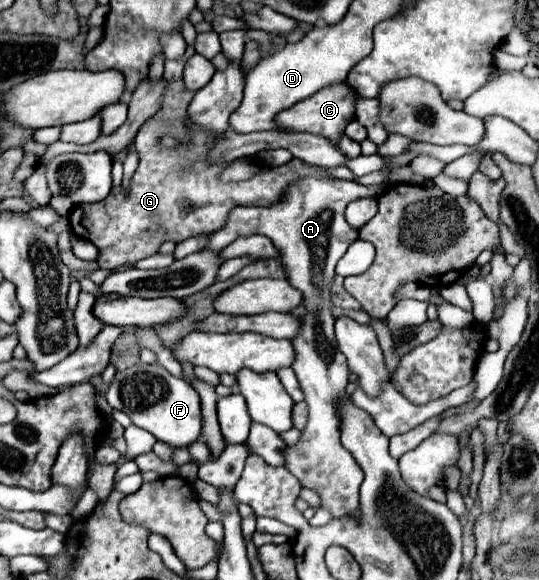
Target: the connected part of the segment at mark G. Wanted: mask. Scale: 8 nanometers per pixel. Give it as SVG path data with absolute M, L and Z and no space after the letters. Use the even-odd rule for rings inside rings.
M188 46L184 56L178 60L166 60L164 78L170 82L168 92L164 94L162 110L156 112L136 134L134 150L140 156L138 170L132 178L128 194L122 186L112 188L106 200L94 204L80 204L70 214L70 226L76 236L90 240L100 255L97 259L101 269L116 271L124 266L134 266L138 260L152 256L158 252L164 240L182 242L190 236L206 236L212 234L226 224L226 216L236 206L270 206L282 196L282 188L286 188L292 180L302 176L318 176L328 178L328 174L320 168L304 166L302 160L294 158L292 162L270 168L268 172L260 172L246 182L220 182L218 176L228 164L210 166L206 164L206 152L214 144L218 136L208 132L192 132L188 134L184 128L186 108L194 96L194 92L186 90L182 84L182 70L186 60L194 54L194 48ZM162 136L174 136L178 140L176 148L162 148Z

